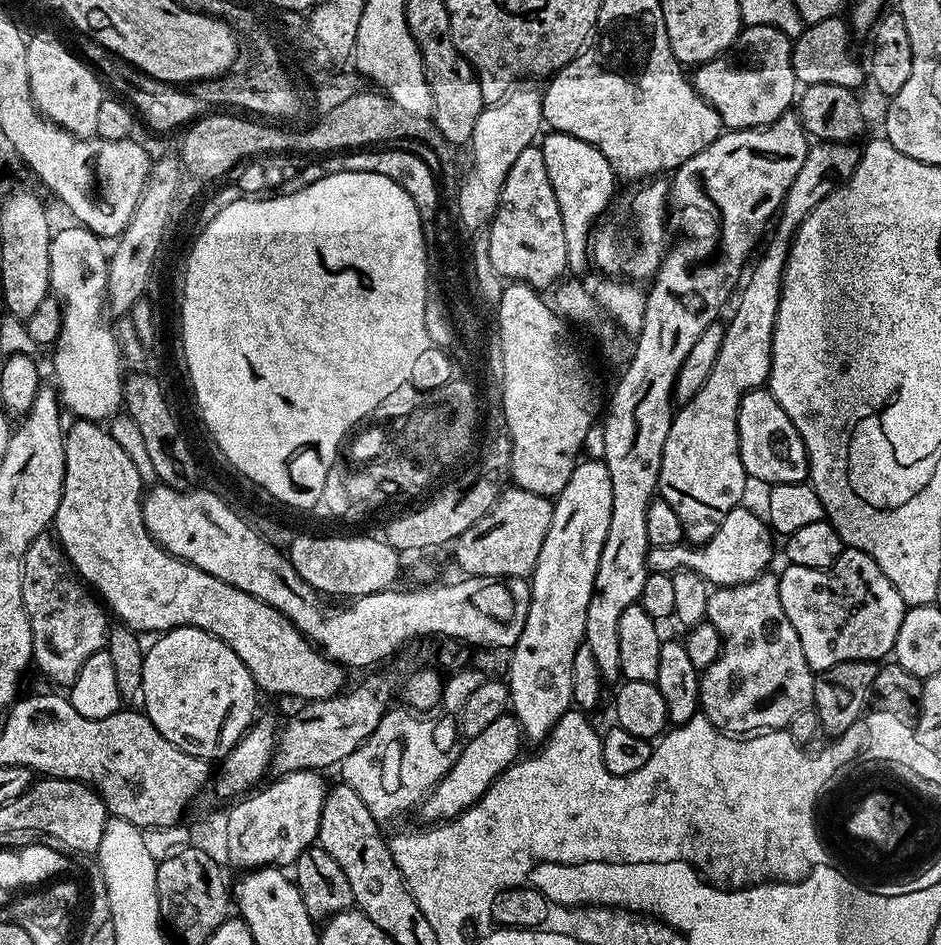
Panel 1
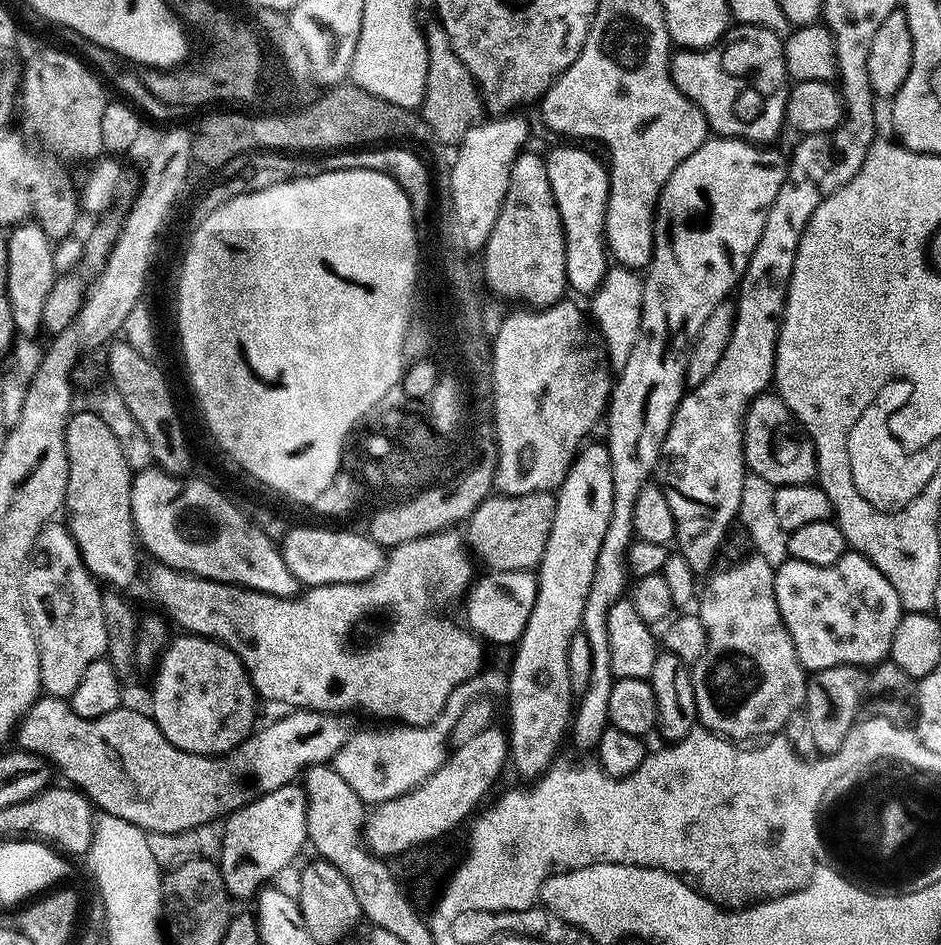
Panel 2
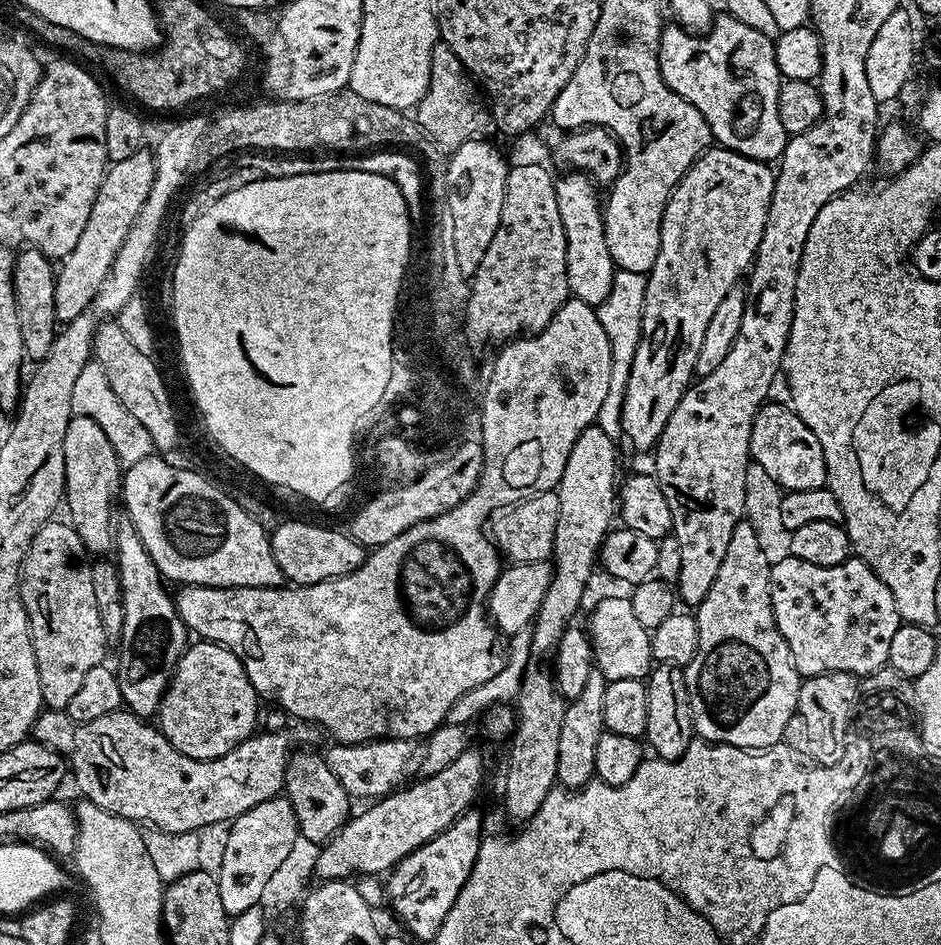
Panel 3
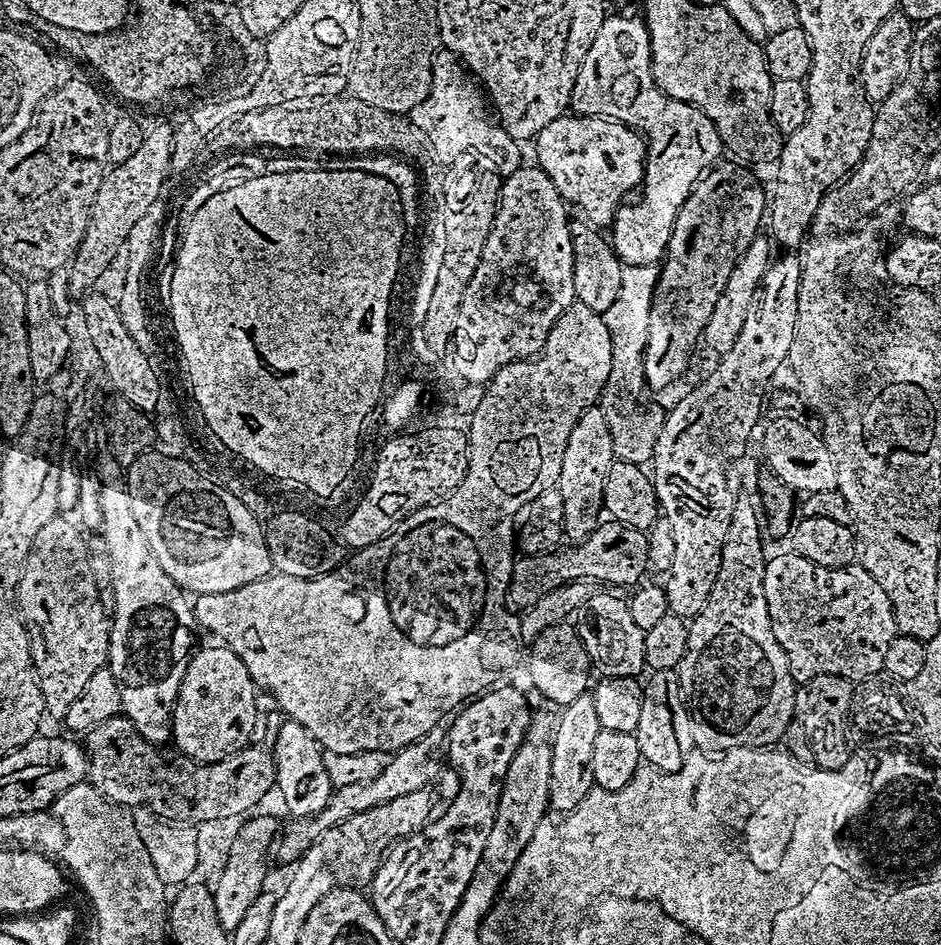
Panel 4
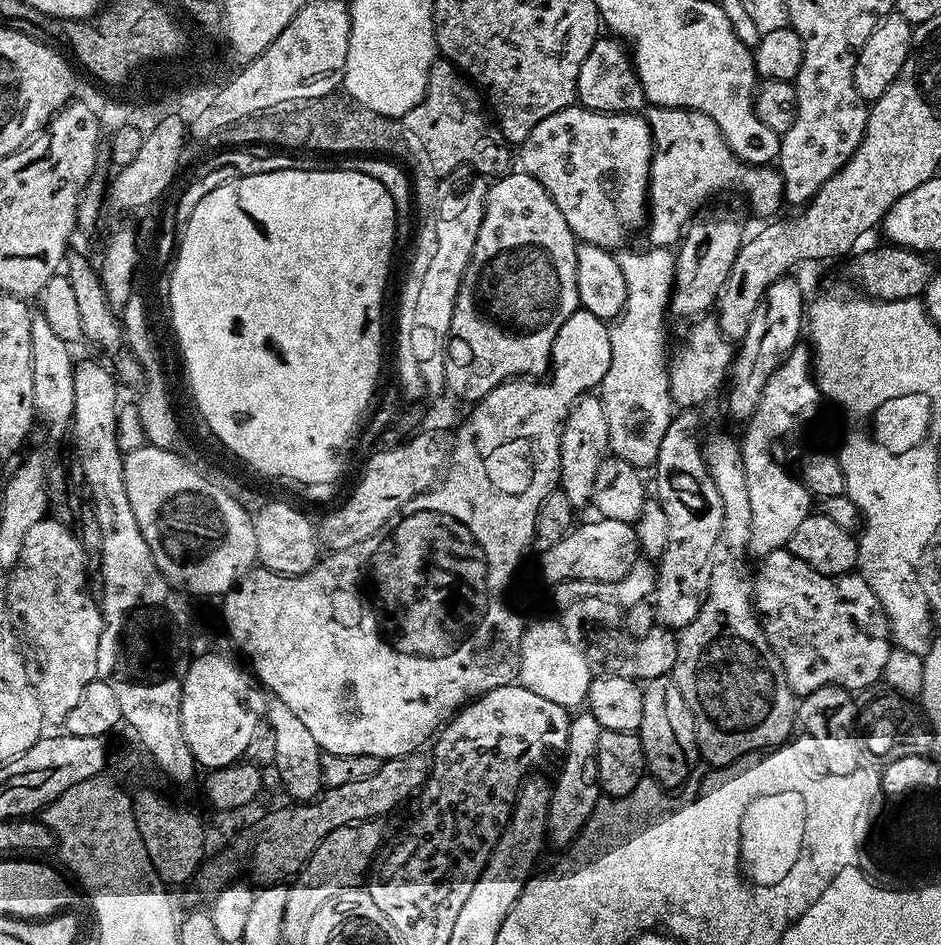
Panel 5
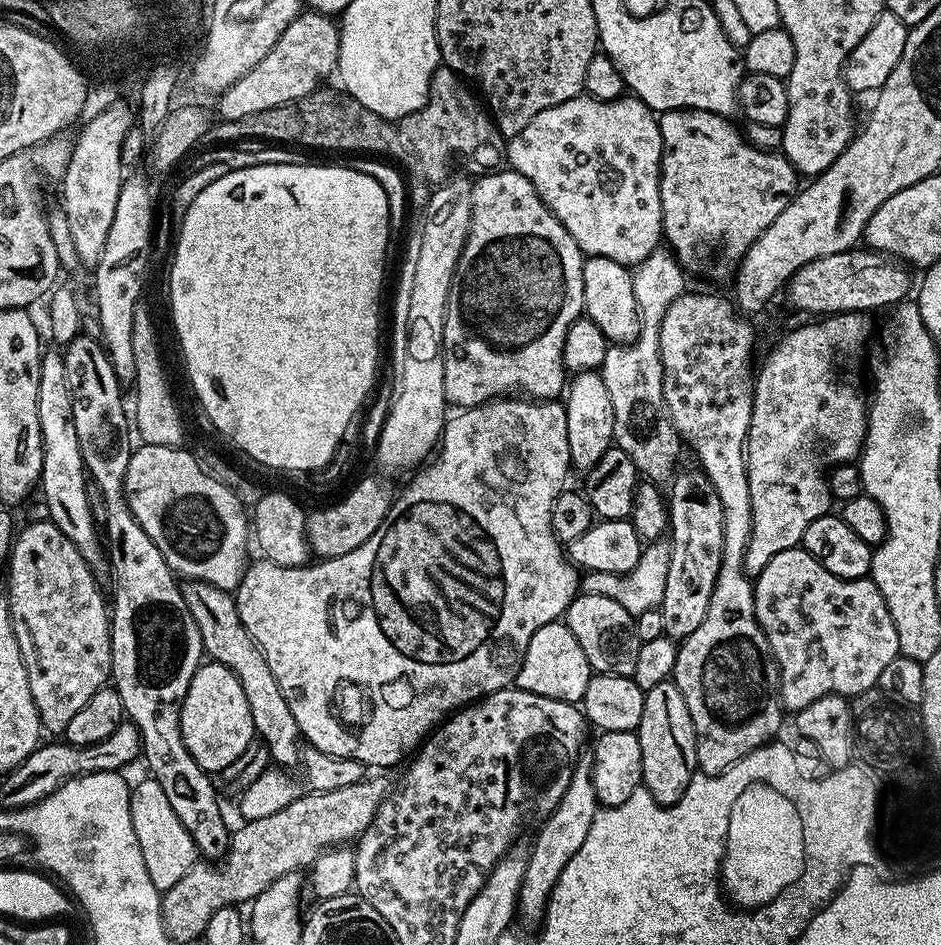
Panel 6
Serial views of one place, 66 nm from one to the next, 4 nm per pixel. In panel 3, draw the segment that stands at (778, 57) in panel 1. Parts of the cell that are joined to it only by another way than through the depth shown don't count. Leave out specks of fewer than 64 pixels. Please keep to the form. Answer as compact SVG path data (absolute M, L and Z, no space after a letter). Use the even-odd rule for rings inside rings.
M727 14L717 15L703 34L693 34L672 22L663 29L660 40L660 76L690 106L694 106L706 118L712 131L713 141L719 147L729 148L746 158L765 162L779 161L788 145L788 131L778 118L778 90L782 79L778 62L774 62L773 37L762 34L738 22L738 18Z

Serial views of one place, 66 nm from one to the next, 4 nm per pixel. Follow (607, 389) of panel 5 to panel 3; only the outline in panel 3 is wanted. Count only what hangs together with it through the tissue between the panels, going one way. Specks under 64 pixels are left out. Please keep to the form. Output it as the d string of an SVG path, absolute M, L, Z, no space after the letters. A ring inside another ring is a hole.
M617 270L614 274L614 282L610 286L610 294L606 294L601 304L595 305L598 322L602 322L602 330L606 330L606 338L610 338L610 354L612 355L610 390L606 390L606 399L602 401L602 410L596 415L596 424L614 441L619 441L624 432L622 402L626 382L630 378L630 366L634 366L634 354L638 350L638 342L641 338L640 327L644 313L647 281L648 277L645 273Z

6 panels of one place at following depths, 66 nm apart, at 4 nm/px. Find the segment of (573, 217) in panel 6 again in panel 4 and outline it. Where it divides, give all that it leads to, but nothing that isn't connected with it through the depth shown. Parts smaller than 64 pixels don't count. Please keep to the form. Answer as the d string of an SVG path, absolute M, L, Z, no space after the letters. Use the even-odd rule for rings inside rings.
M562 115L536 135L534 147L535 163L554 182L565 205L576 207L597 230L611 225L620 205L641 187L644 178L644 137L608 116Z

